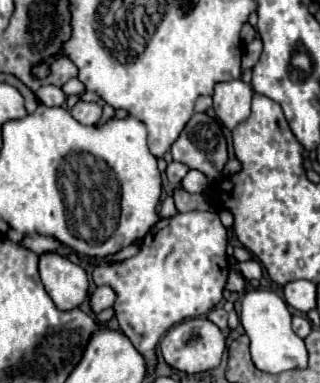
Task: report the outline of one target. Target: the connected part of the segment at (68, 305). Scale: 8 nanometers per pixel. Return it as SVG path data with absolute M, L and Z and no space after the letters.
M56 253L40 255L40 277L46 293L60 311L76 309L88 297L86 271Z

